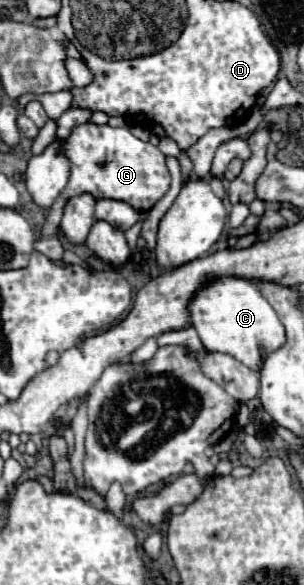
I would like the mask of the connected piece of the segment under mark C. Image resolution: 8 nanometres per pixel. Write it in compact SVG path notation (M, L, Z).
M213 277L205 281L191 297L189 305L191 325L197 329L203 345L211 353L227 353L259 371L263 353L275 351L285 343L285 327L275 309L261 297L259 289L241 277Z

